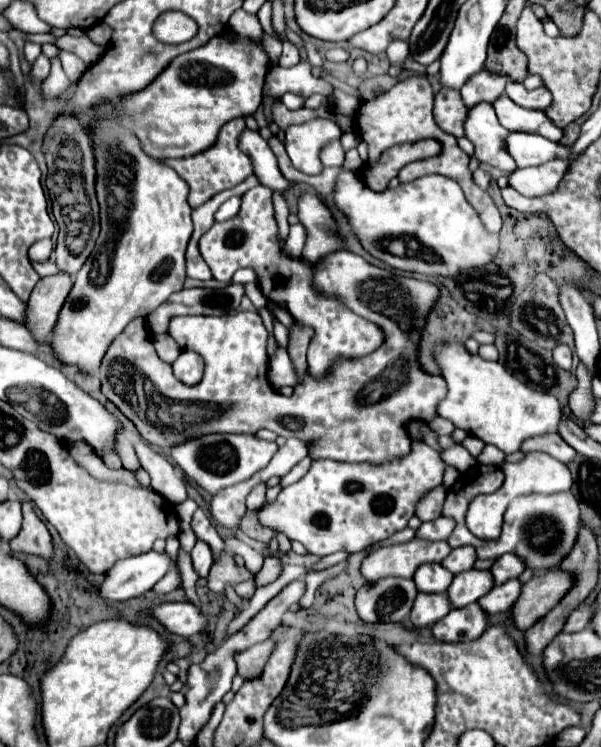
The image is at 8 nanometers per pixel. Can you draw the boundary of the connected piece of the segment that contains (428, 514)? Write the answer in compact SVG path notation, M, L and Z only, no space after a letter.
M443 485L434 488L434 490L431 490L429 494L426 494L426 496L420 500L420 504L418 504L418 508L416 508L416 516L418 516L422 522L440 518L444 498L446 498L446 488L444 488Z

